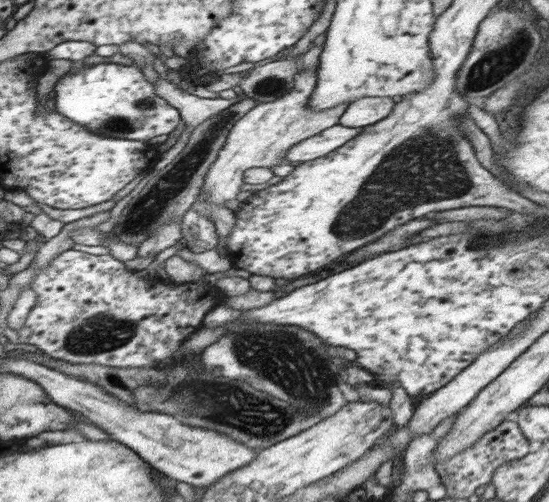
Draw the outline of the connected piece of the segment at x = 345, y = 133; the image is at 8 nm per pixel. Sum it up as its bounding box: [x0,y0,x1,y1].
[282,124,363,165]

